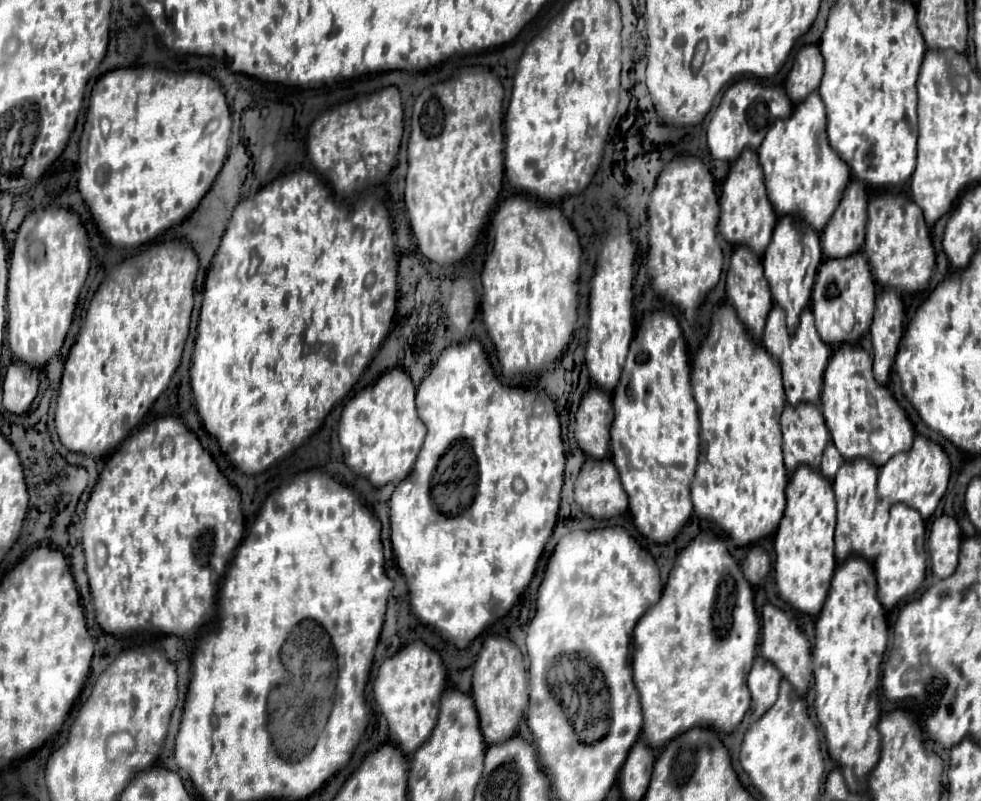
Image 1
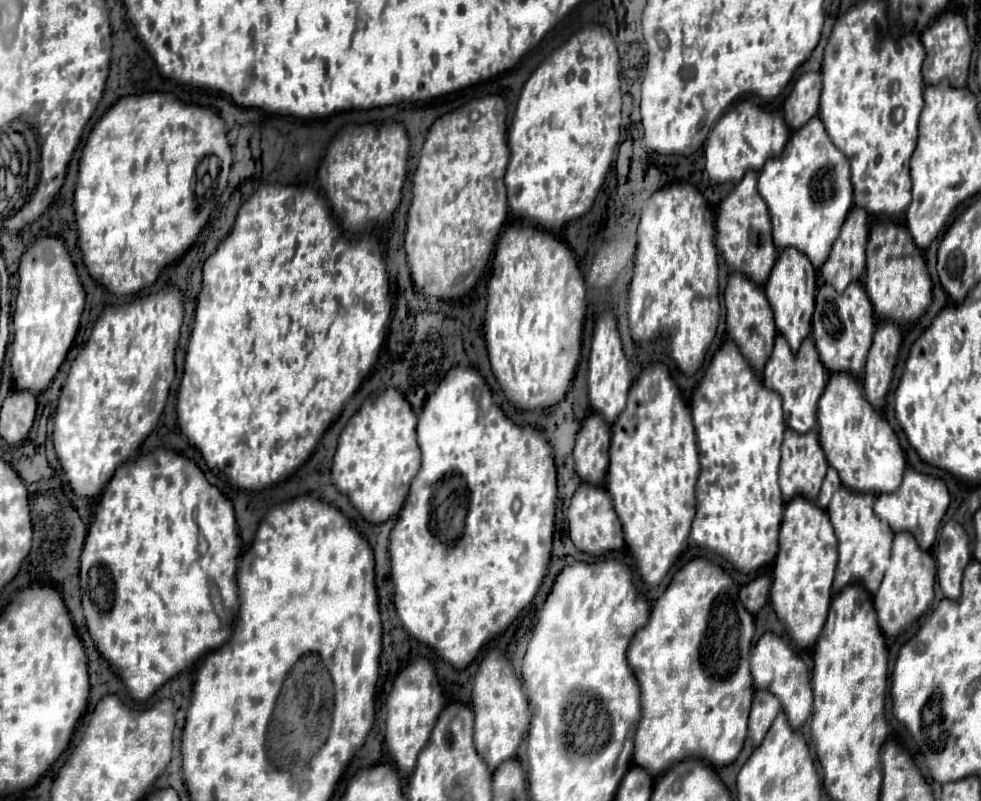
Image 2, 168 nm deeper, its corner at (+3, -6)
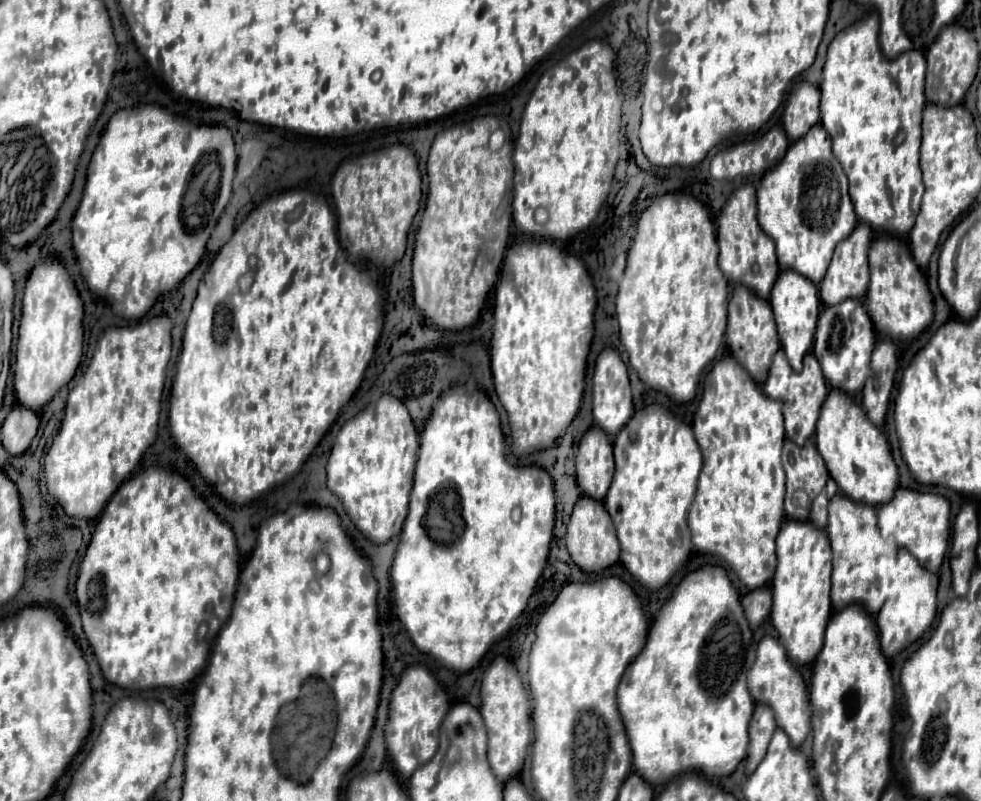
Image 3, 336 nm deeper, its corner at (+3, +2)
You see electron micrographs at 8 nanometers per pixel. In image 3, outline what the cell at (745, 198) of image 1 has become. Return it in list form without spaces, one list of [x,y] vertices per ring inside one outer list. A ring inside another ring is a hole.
[[[745,183],[737,189],[717,219],[717,243],[719,243],[719,267],[731,283],[741,283],[753,289],[759,297],[767,299],[775,277],[779,273],[779,265],[775,261],[775,245],[773,241],[759,229],[757,223],[757,205],[755,205],[755,185]]]

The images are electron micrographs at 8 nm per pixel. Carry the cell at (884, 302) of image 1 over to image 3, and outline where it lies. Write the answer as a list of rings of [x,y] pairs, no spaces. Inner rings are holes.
[[[881,339],[871,357],[871,377],[863,387],[863,407],[875,425],[883,425],[891,387],[897,371],[897,345],[893,339]]]

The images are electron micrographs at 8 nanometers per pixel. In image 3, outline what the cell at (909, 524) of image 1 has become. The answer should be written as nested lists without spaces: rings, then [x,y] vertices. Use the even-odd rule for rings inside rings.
[[[899,549],[897,555],[897,575],[891,581],[889,597],[875,615],[877,627],[879,627],[879,637],[881,637],[881,649],[885,657],[893,657],[899,653],[903,647],[919,639],[933,623],[937,603],[935,603],[935,593],[937,593],[937,575],[923,569],[907,549]]]

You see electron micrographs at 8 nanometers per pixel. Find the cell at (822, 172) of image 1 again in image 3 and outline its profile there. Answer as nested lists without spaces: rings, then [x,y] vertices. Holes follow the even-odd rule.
[[[821,123],[793,141],[783,159],[763,175],[757,189],[757,203],[759,225],[775,241],[779,267],[797,271],[813,283],[819,283],[835,245],[857,225],[853,201],[847,191],[847,177],[833,155],[833,139]]]

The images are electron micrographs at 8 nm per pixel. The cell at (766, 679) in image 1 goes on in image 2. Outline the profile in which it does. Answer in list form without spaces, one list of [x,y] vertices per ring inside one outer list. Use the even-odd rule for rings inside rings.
[[[755,691],[753,707],[749,715],[749,737],[753,741],[753,747],[759,747],[763,737],[767,735],[767,729],[773,725],[777,713],[779,713],[779,699],[771,697],[771,693]]]

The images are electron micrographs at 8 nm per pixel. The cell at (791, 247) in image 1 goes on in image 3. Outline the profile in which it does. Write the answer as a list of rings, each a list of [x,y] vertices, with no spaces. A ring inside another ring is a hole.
[[[783,269],[773,285],[769,303],[773,307],[779,341],[783,345],[787,359],[789,359],[789,365],[793,371],[799,371],[803,355],[813,347],[815,325],[817,325],[817,317],[819,317],[819,309],[821,309],[817,285],[813,281],[807,281],[807,277],[799,277],[799,273],[791,273],[789,269]]]

